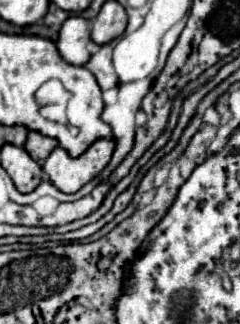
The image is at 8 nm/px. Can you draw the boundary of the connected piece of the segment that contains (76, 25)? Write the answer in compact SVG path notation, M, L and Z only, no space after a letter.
M70 16L62 24L60 38L56 42L60 56L74 66L84 66L90 60L86 44L90 42L90 22L82 16Z

